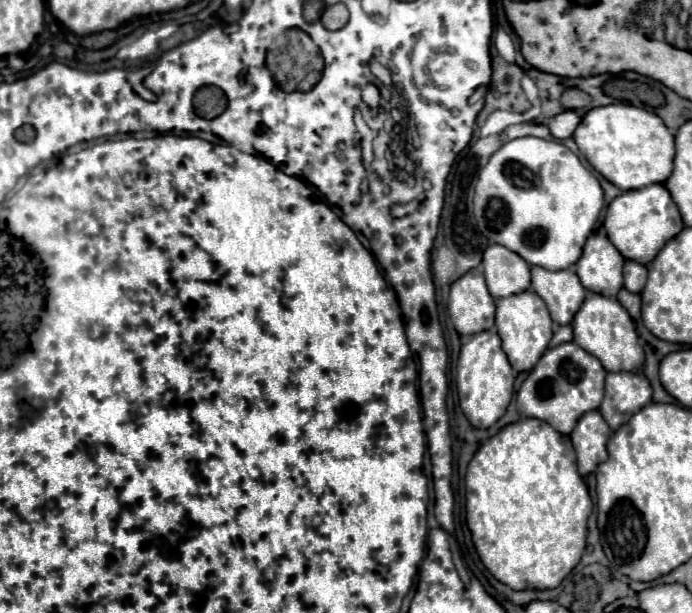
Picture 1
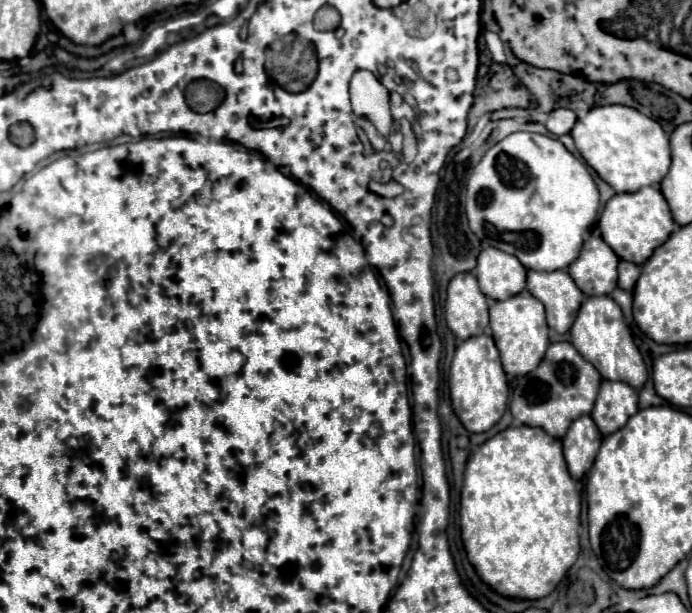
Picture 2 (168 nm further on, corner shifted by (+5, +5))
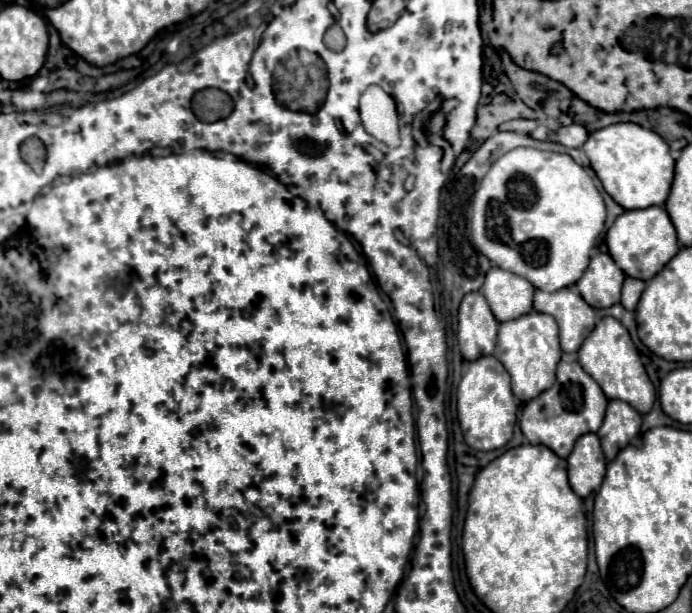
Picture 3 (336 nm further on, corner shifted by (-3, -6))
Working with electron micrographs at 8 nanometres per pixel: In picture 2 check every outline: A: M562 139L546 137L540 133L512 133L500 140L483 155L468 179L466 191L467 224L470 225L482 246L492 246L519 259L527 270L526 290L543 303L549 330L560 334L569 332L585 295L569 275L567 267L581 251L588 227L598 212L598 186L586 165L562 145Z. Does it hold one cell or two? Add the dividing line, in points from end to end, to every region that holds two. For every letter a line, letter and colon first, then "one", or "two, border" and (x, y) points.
A: two, border (527, 270), (529, 268), (536, 270), (563, 268), (566, 270)

